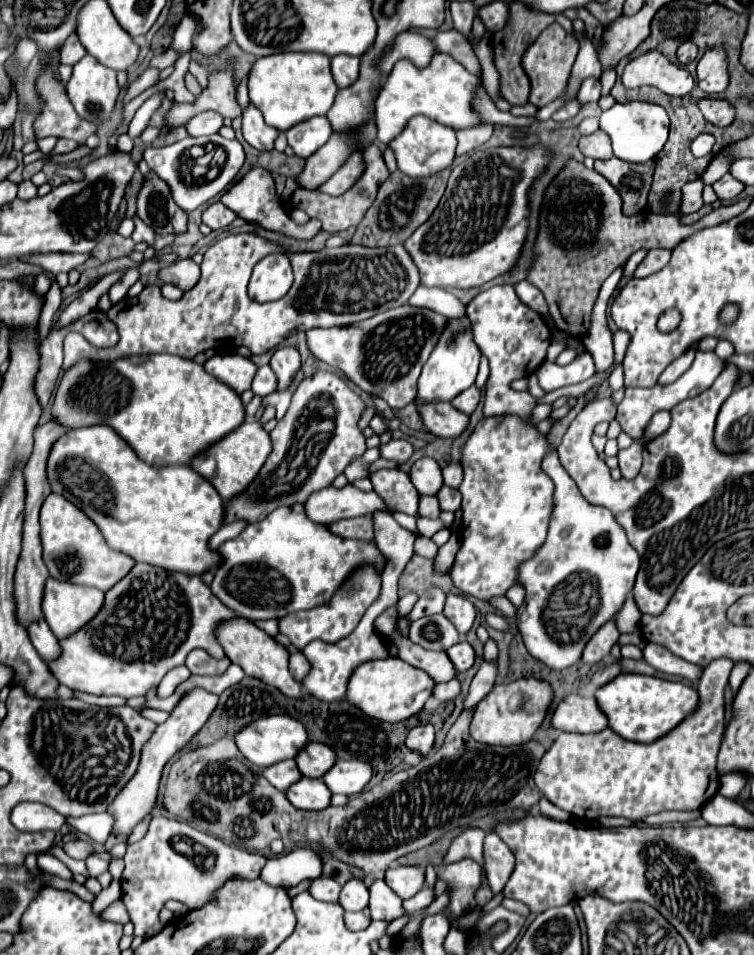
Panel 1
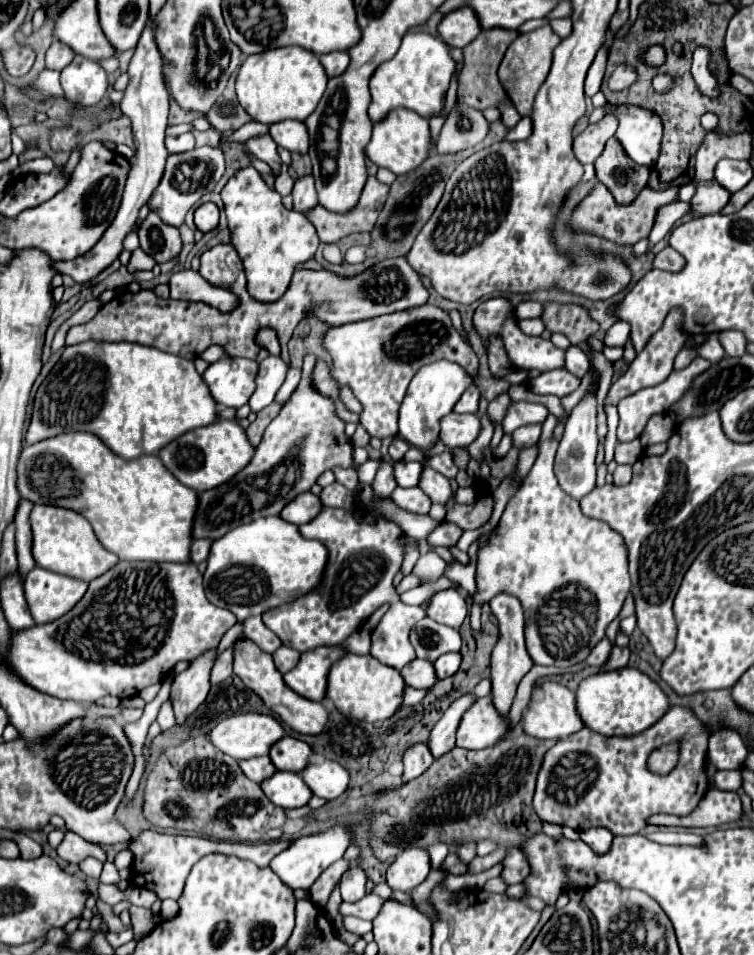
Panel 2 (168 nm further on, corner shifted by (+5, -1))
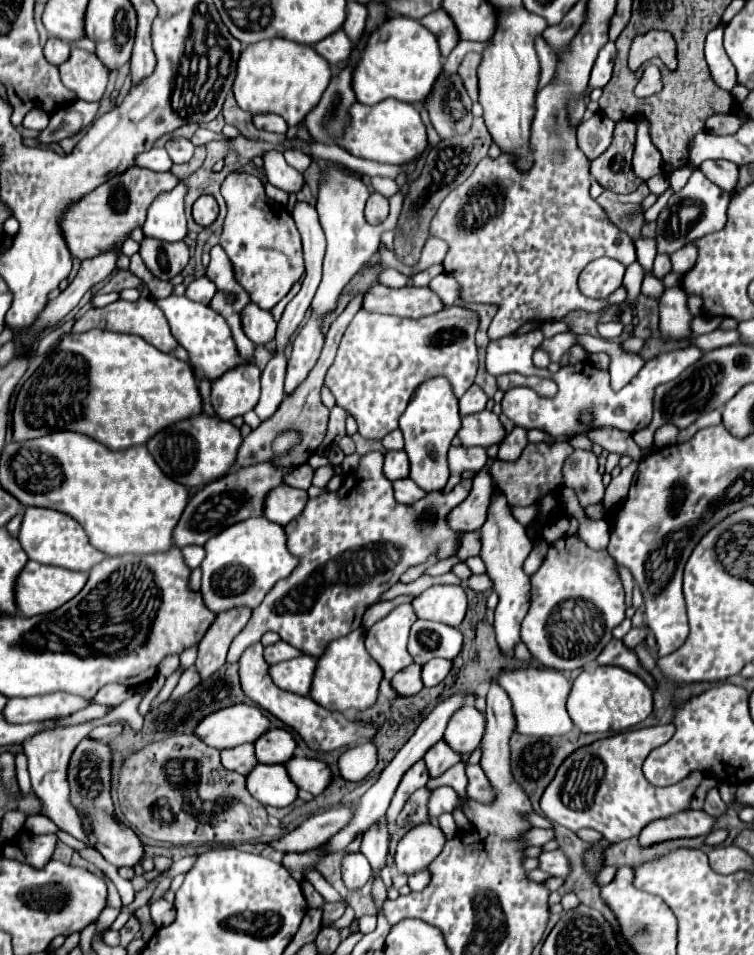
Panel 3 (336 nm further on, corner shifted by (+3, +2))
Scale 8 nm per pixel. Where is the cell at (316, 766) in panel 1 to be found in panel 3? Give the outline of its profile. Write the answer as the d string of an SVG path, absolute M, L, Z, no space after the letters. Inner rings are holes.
M270 729L254 743L254 747L260 763L284 763L292 759L296 741L286 729Z

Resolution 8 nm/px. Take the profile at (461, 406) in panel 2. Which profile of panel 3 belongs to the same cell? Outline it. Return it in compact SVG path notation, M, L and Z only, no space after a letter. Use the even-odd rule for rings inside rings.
M472 385L460 399L460 415L464 417L464 415L472 415L472 413L484 411L486 401L488 401L486 393L478 385Z

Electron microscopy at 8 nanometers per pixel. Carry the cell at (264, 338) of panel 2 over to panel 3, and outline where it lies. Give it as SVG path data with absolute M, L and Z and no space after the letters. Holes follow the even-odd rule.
M250 303L244 313L242 313L242 327L244 333L250 341L254 341L256 345L266 345L274 339L276 333L276 321L270 315L270 311L260 309L258 305Z

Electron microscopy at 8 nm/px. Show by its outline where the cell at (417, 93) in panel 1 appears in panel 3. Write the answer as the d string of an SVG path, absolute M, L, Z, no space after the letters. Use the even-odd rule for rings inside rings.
M392 17L388 25L382 25L380 31L372 33L372 41L366 45L364 55L360 57L358 67L354 69L354 91L356 99L364 105L376 105L388 97L394 97L404 103L424 103L442 73L442 55L438 49L436 37L418 21L408 17Z

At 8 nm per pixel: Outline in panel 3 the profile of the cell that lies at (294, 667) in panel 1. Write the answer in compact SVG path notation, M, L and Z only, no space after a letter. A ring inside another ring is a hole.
M278 641L278 643L274 643L274 645L270 645L270 647L264 649L264 657L266 657L266 661L270 665L282 663L282 661L290 661L290 659L300 657L300 655L304 655L304 653L300 649L294 649L286 641Z

